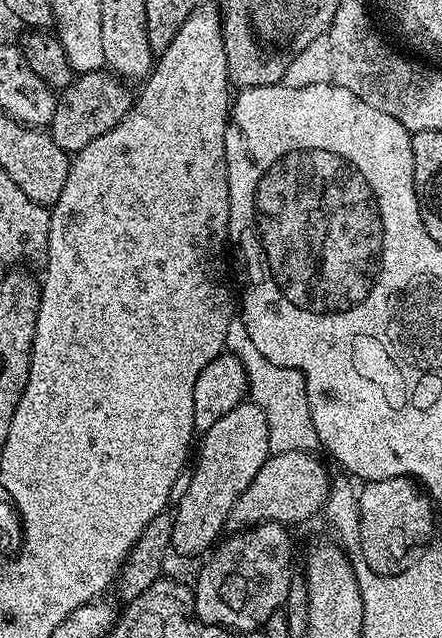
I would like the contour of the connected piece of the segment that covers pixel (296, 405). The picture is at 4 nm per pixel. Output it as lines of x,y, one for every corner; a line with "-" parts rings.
236,315
229,321
228,332
225,333
224,350
237,356
247,374
247,392
250,402
263,408
265,421
269,421
269,449
272,455
289,453
290,451
320,450
317,429
313,429
313,417
309,413
309,397
305,389
305,377
297,369
273,365
273,361
265,361
261,353
254,351
249,333
246,332
242,316

